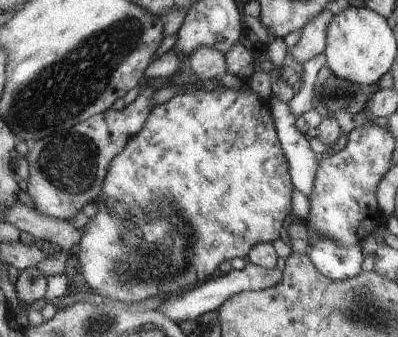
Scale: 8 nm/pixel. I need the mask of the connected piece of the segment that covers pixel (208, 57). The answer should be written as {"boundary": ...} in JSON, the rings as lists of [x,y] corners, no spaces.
{"boundary":[[[199,45],[193,53],[189,53],[189,63],[193,73],[203,79],[221,79],[223,73],[229,73],[225,51],[213,49],[209,45]]]}

